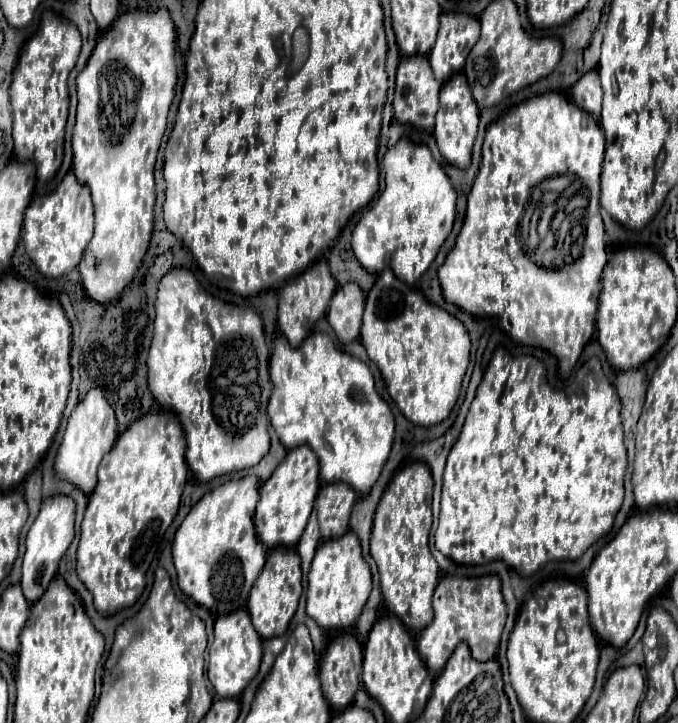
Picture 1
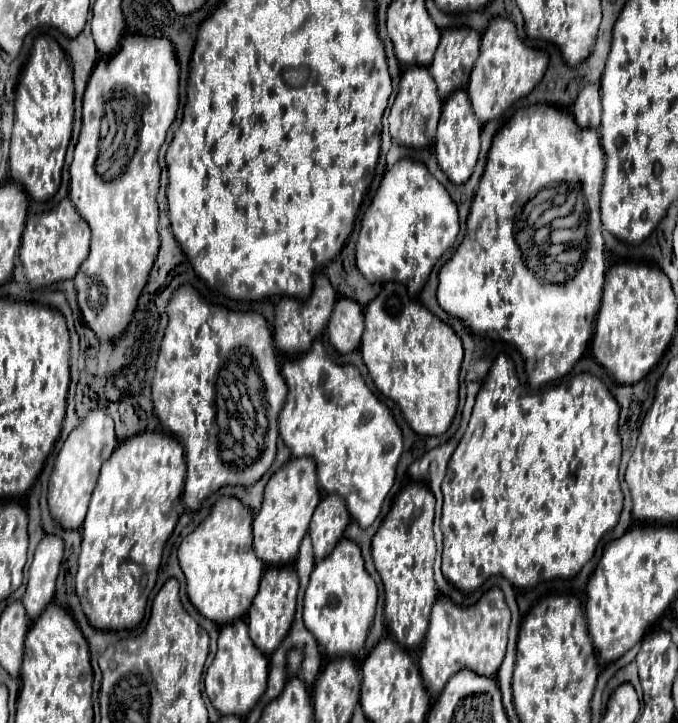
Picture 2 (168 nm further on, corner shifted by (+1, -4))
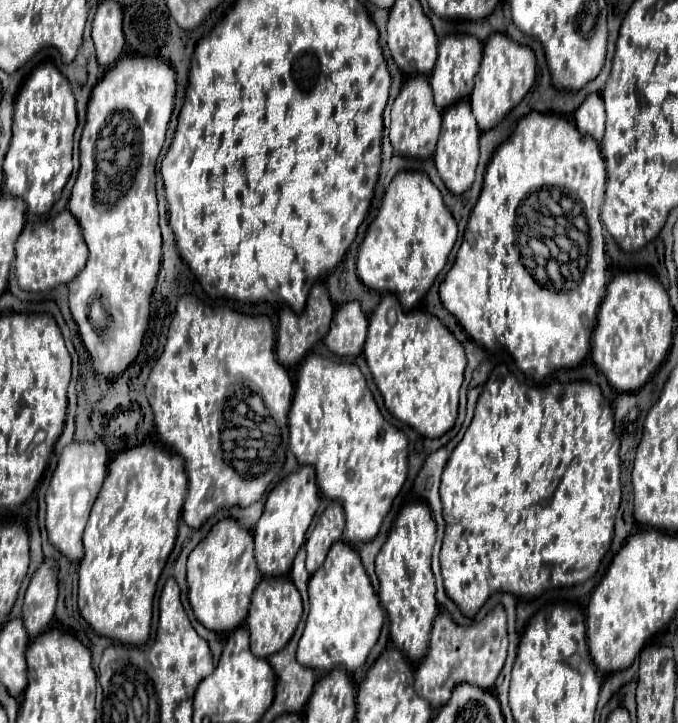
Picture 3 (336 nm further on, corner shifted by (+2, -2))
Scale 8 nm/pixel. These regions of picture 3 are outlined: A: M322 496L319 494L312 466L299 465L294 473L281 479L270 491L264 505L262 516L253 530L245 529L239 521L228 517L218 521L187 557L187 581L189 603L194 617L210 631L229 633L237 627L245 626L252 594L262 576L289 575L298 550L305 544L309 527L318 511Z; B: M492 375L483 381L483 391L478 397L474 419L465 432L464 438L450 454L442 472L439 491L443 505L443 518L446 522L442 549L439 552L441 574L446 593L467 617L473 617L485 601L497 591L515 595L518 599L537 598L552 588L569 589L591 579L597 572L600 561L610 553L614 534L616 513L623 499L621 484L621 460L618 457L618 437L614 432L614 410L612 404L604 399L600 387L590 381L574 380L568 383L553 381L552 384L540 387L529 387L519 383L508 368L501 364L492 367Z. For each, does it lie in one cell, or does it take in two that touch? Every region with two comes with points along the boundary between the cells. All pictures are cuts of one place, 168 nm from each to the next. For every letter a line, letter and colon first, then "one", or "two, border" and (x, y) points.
A: two, border (253, 530), (254, 561), (262, 575)
B: one

